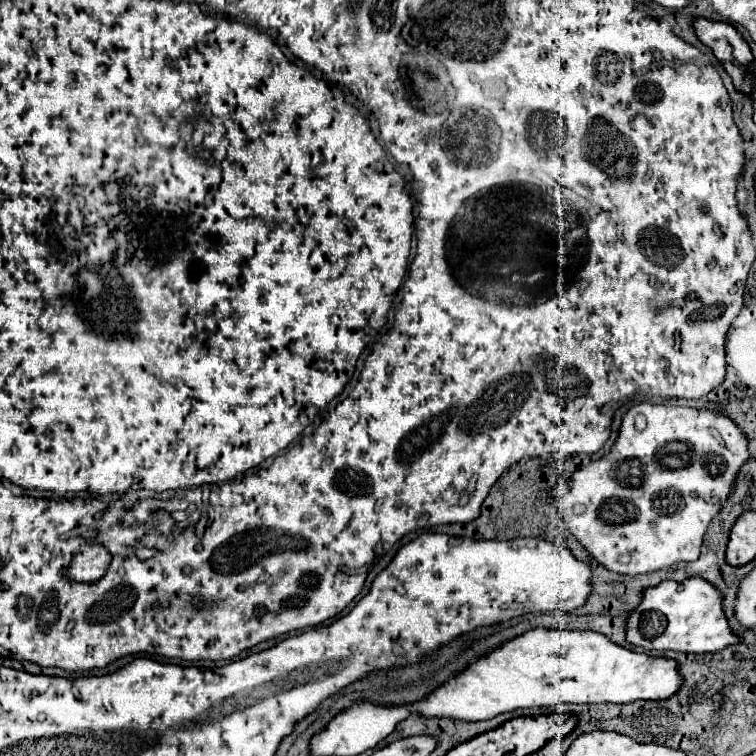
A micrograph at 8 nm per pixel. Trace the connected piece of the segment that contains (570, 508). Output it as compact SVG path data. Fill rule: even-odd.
M636 403L632 405L626 415L622 417L622 425L620 425L620 433L612 445L612 449L602 457L596 459L592 463L588 463L586 467L574 471L570 475L570 479L566 483L558 483L552 489L552 505L558 507L560 511L560 519L564 521L564 525L568 527L568 531L578 539L578 543L606 569L620 573L620 575L638 575L638 573L650 573L650 571L658 571L664 567L670 567L678 561L696 561L700 555L700 545L702 545L702 537L706 533L706 527L710 525L712 517L720 511L722 503L726 501L732 485L734 485L734 477L740 469L740 465L744 461L748 461L748 447L746 447L746 437L744 433L740 433L740 429L736 429L736 425L732 425L732 421L728 421L728 417L708 411L708 409L692 409L692 407L674 407L674 405L652 405L652 403ZM638 415L644 415L646 425L640 429L636 419Z

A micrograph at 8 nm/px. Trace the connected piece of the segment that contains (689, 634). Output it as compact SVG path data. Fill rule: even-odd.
M702 577L686 581L662 581L642 591L642 601L626 617L626 641L650 651L682 651L682 653L714 653L740 641L728 627L722 613L722 595Z

